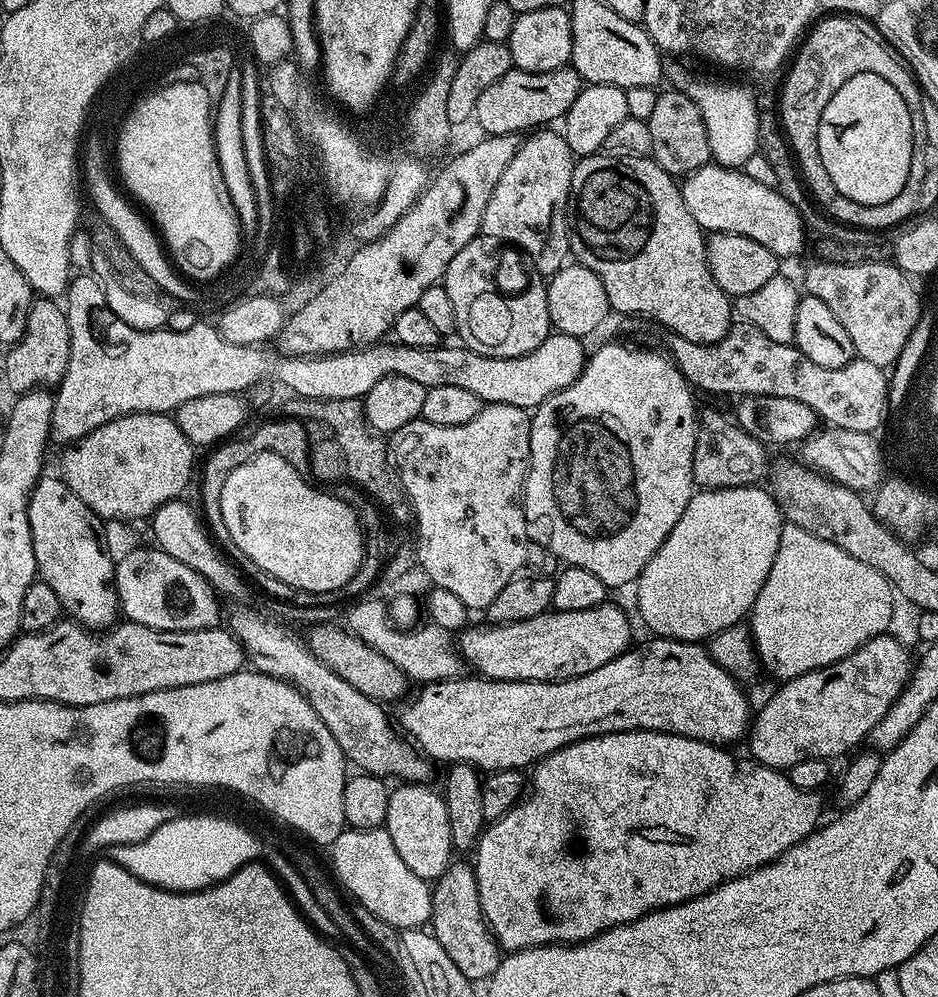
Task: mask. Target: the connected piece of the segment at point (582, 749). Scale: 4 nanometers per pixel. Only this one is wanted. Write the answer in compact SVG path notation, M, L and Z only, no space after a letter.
M611 732L605 736L588 736L585 740L551 752L531 772L526 795L509 812L502 814L502 818L491 821L485 827L474 849L478 898L484 921L505 953L539 948L545 944L582 944L607 928L629 924L647 912L655 912L657 908L669 908L692 900L695 896L712 891L719 884L745 876L755 868L773 864L782 853L790 850L790 846L802 842L816 831L821 823L819 791L798 790L798 786L794 786L794 782L790 782L783 771L768 768L751 758L743 760L727 747L676 736L673 732Z

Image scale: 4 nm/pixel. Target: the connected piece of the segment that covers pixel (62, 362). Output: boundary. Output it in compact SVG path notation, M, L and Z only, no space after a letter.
M52 298L33 299L24 337L5 352L4 380L12 394L59 385L70 362L70 326L63 307Z

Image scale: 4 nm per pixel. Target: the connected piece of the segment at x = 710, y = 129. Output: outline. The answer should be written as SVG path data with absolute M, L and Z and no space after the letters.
M684 68L674 69L672 80L676 83L673 85L687 94L698 110L702 110L712 160L724 168L743 169L744 163L761 147L760 112L756 109L755 98L740 84L707 84L704 80L695 80Z

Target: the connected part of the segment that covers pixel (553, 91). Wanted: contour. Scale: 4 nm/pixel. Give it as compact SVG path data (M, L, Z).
M571 66L549 72L513 70L502 74L498 82L493 82L479 96L474 120L480 123L481 133L490 136L524 134L551 125L548 124L551 120L559 121L564 117L570 106L574 106L574 98L578 98L581 87L580 76Z

